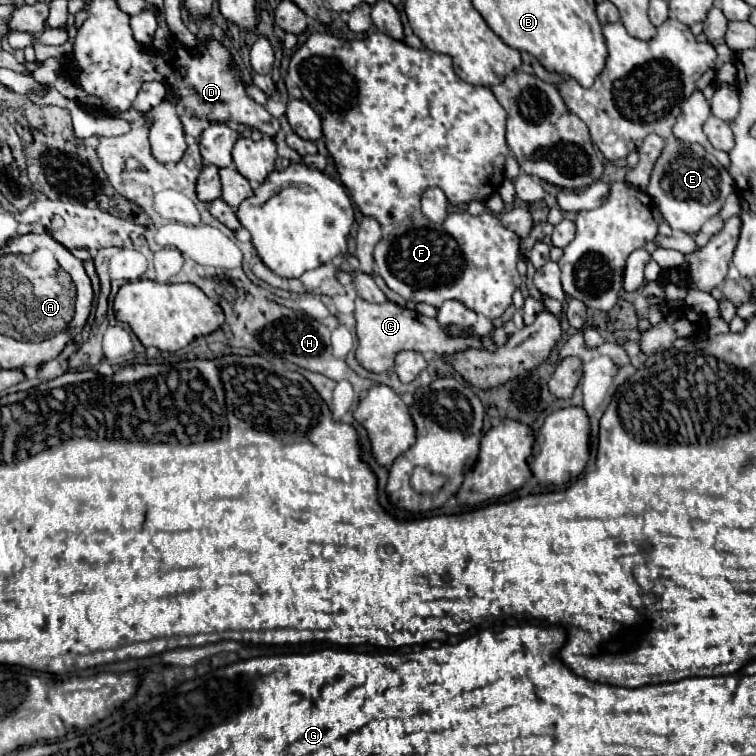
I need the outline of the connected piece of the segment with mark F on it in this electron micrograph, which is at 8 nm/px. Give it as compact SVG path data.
M422 212L412 214L406 222L398 224L388 236L384 236L374 248L376 272L386 280L386 284L398 292L404 300L424 302L434 308L440 308L446 300L458 300L466 308L482 314L490 320L496 320L504 314L504 310L512 304L512 294L520 288L520 274L516 270L516 262L520 260L520 238L506 230L498 216L492 212L482 212L480 216L470 216L468 212L448 214L442 226L434 226L434 222L426 222Z

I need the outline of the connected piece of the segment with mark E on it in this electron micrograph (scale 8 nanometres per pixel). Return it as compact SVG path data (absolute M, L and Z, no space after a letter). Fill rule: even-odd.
M672 136L666 142L666 148L652 170L652 178L646 192L650 198L654 198L656 206L660 208L664 220L672 226L672 230L682 230L694 236L706 220L720 212L724 200L728 198L728 194L734 192L734 188L734 178L726 170L722 170L720 162L712 154L708 154L698 144L678 142L678 138ZM664 184L668 186L662 188Z

